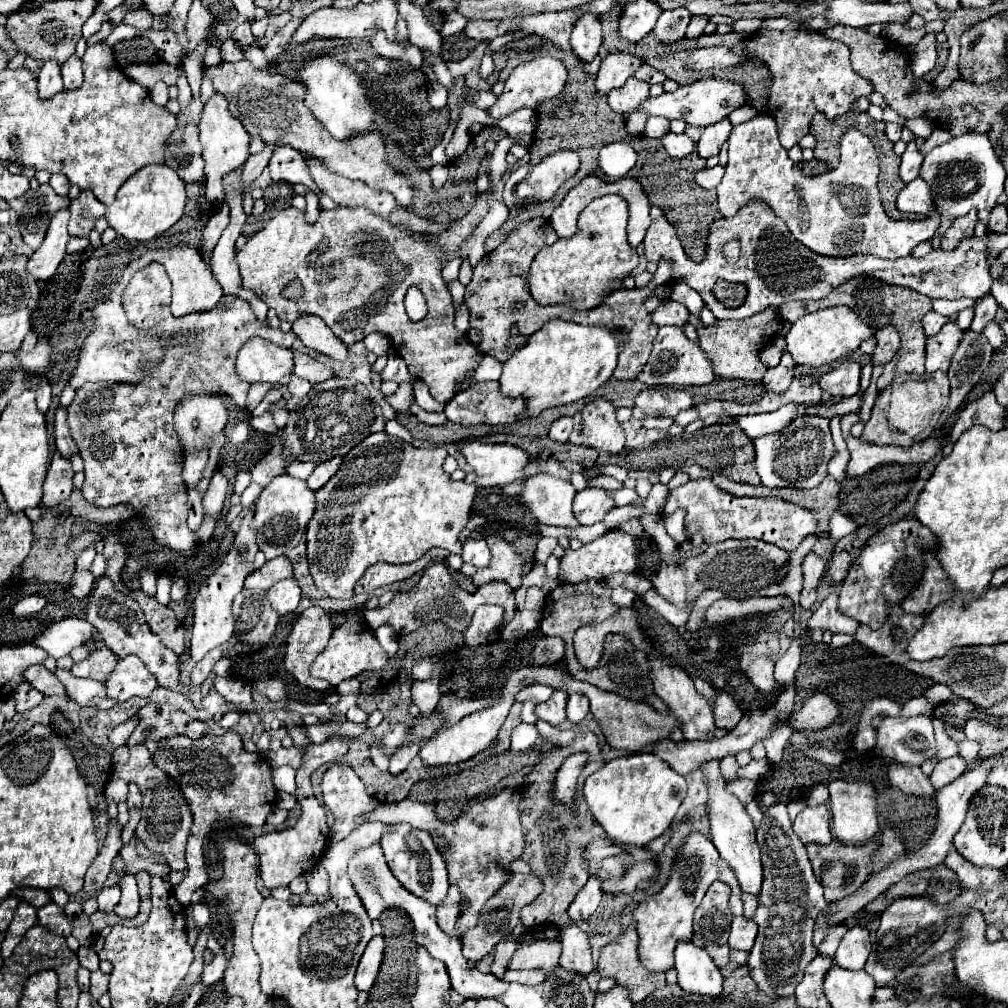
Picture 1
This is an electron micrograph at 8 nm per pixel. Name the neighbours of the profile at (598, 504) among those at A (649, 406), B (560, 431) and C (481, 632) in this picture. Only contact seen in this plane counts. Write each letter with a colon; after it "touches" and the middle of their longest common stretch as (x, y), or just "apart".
A: apart
B: apart
C: apart

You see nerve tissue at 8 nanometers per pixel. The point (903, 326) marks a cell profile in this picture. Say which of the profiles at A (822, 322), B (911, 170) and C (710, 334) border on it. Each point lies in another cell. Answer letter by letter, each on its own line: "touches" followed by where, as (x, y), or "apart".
A: touches (835, 305)
B: apart
C: touches (780, 313)

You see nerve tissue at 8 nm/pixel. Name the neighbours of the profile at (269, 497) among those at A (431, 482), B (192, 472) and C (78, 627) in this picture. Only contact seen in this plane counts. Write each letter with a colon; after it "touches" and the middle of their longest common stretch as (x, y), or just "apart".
A: touches (312, 514)
B: apart
C: apart

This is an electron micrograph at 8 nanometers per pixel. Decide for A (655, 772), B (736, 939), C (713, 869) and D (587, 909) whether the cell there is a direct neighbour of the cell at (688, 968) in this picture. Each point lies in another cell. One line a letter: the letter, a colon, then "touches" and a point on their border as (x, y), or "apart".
A: apart
B: apart
C: touches (674, 949)
D: apart

